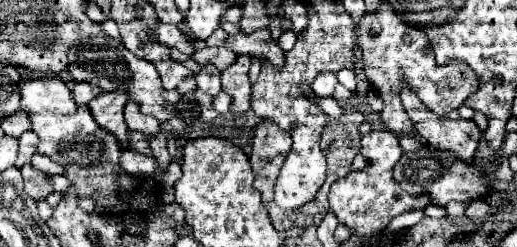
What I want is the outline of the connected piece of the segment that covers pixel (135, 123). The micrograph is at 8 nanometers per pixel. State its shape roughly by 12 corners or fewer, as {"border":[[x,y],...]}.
{"border":[[134,100],[124,106],[130,130],[158,132],[160,122],[154,116],[140,112]]}

